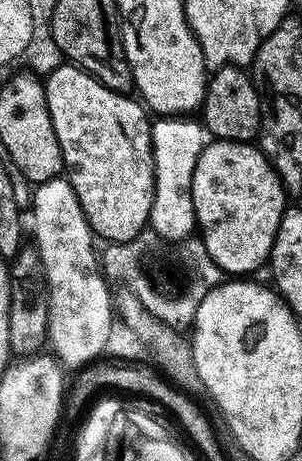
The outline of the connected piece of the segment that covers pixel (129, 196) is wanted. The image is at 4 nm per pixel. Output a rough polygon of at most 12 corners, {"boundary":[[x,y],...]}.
{"boundary":[[70,63],[43,90],[94,236],[155,198],[148,110]]}

